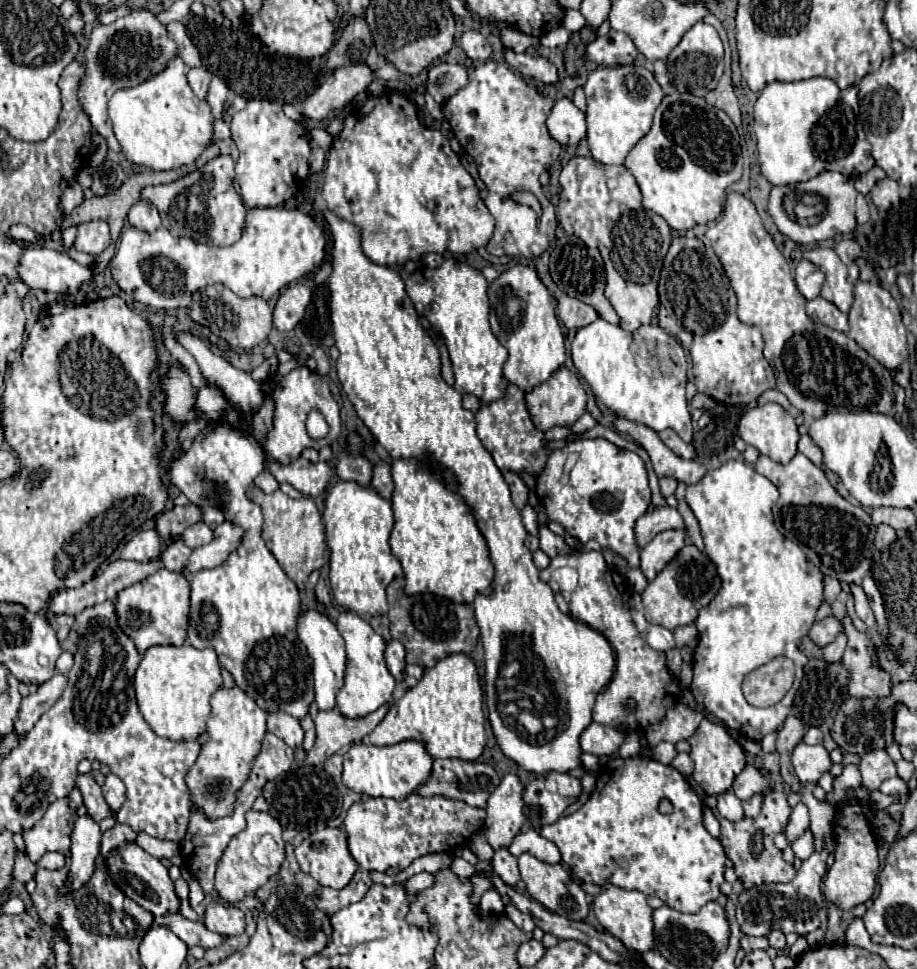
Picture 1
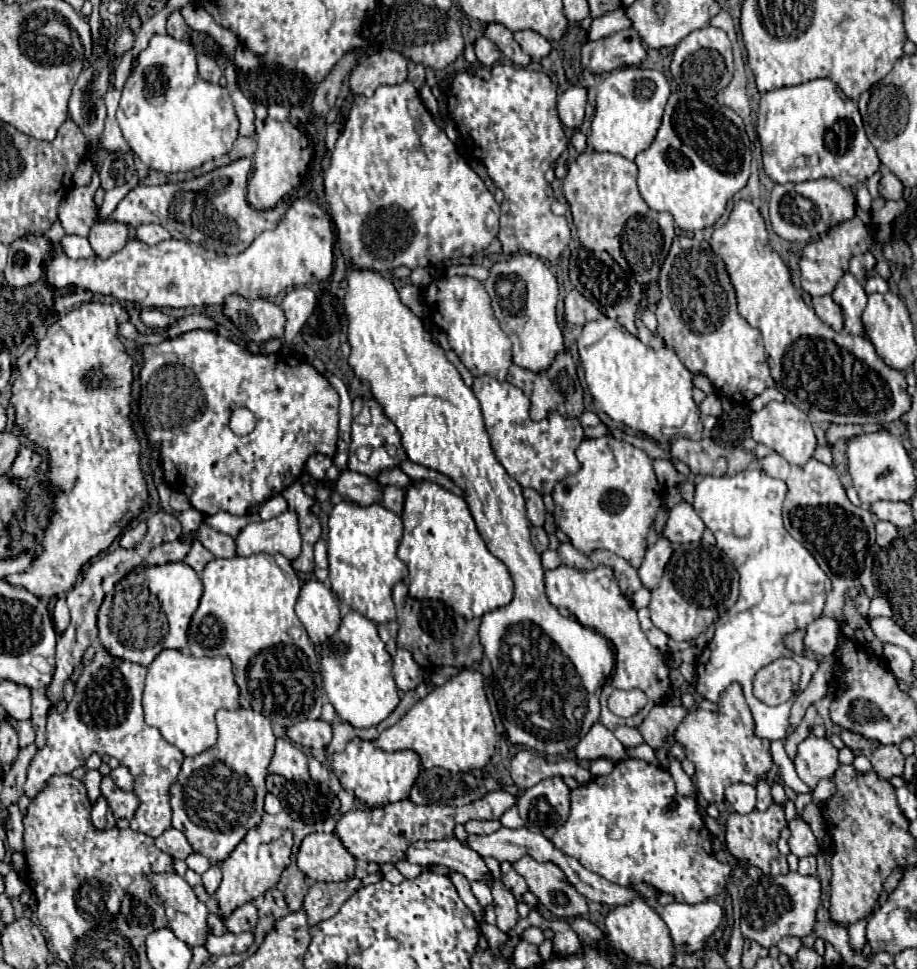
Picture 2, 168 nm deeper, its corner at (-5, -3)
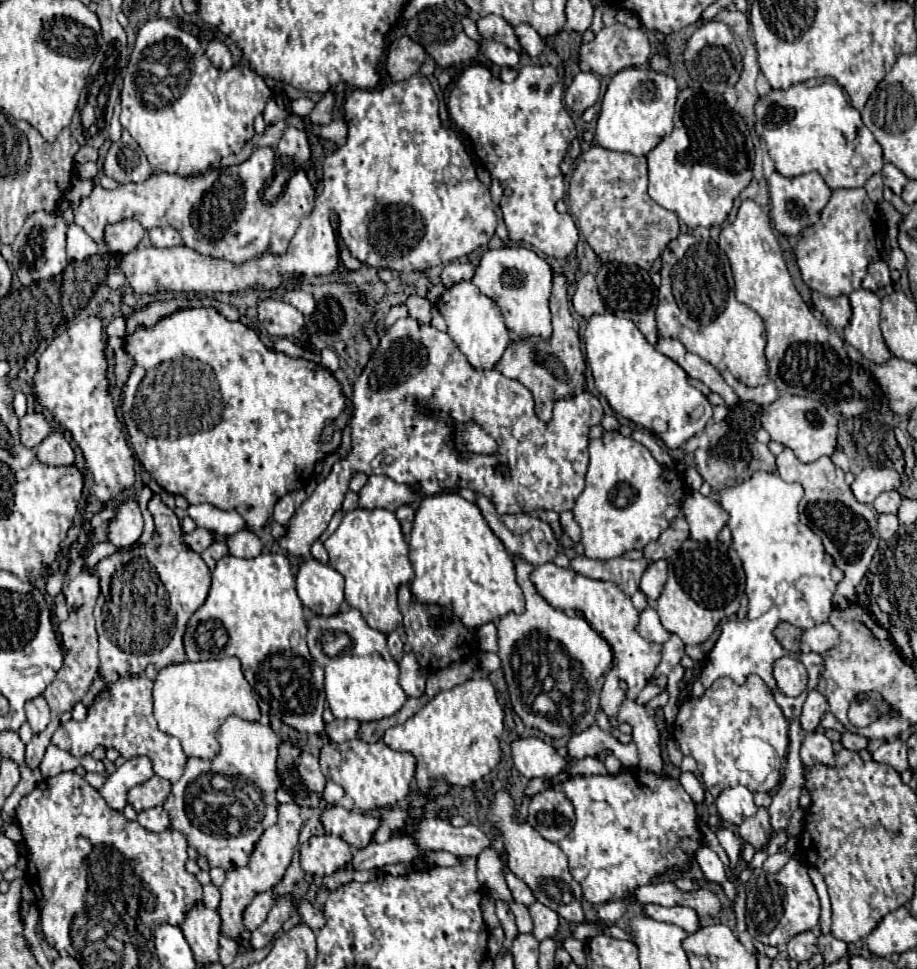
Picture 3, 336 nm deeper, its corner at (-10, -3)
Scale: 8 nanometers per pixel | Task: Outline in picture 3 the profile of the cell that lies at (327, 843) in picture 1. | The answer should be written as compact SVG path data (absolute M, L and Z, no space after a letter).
M312 836L300 848L300 866L306 874L332 876L352 862L352 848L338 836Z

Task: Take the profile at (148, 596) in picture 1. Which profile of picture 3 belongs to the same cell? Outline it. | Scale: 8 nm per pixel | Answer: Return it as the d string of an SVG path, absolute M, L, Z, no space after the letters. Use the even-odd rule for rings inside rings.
M154 494L154 498L148 502L148 510L154 516L156 532L160 532L158 538L154 538L152 542L146 544L146 546L154 546L154 554L144 556L142 550L138 550L140 546L136 546L136 548L128 548L128 550L122 550L122 552L116 552L116 554L104 558L94 568L102 580L102 590L100 590L98 604L94 608L94 618L96 618L98 640L100 640L100 674L106 684L114 682L114 678L120 676L120 672L144 672L148 664L154 664L160 670L160 668L168 666L170 662L184 662L186 652L184 652L182 636L186 632L186 624L188 624L190 616L204 604L208 590L210 590L210 570L202 562L200 554L194 554L188 546L184 546L180 542L182 528L180 528L180 520L176 518L176 514L162 504L158 494ZM126 564L130 564L130 566L126 566ZM120 566L122 566L122 570L118 570ZM116 570L118 570L118 574L116 574ZM112 576L114 576L114 582L110 582ZM108 588L122 590L120 606L118 606L118 602L114 602L114 596L110 594ZM110 606L118 606L118 612L110 614ZM110 618L112 618L112 622L110 622Z

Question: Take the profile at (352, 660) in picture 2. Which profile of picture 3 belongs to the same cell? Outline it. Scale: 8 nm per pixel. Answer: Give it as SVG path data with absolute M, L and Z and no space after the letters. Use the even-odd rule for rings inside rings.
M348 608L330 618L314 616L308 622L306 640L312 656L324 668L324 690L334 718L374 722L394 716L402 708L406 694L398 684L398 664L388 652L386 634L370 628L358 610ZM326 644L336 652L328 656L324 652Z

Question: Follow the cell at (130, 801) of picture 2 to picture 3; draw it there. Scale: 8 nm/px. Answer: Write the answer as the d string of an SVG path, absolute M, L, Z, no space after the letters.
M152 776L144 784L138 784L138 786L128 790L128 804L136 812L148 810L148 808L154 808L158 804L164 804L168 792L170 792L170 782L166 782L158 776Z

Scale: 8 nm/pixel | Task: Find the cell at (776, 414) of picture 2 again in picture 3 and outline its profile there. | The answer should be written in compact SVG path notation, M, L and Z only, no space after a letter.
M780 396L762 412L762 428L770 434L774 442L784 444L790 448L800 462L814 462L820 456L832 456L836 450L836 418L822 406L822 402L814 402L810 398L794 398L794 396Z

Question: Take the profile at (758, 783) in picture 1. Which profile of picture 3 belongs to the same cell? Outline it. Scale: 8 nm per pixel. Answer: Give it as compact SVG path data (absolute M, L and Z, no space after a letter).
M746 786L726 788L716 798L716 808L720 818L726 824L734 824L734 826L738 826L744 818L754 816L758 810L758 806L754 804L754 792L750 792Z

